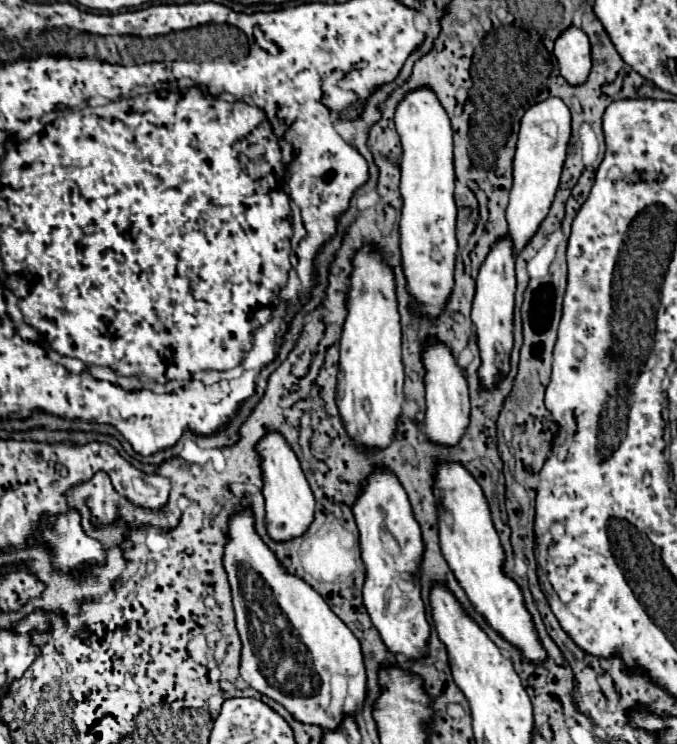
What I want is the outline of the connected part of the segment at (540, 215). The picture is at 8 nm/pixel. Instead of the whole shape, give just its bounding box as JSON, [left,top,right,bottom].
[506,98,570,252]

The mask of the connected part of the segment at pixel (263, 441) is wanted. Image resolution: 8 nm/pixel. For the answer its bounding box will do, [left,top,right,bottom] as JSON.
[256,430,314,540]

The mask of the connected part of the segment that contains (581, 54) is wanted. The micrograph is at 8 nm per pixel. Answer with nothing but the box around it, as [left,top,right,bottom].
[554,26,590,84]

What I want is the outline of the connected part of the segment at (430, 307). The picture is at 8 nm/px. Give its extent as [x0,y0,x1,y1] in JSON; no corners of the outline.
[396,86,456,316]

